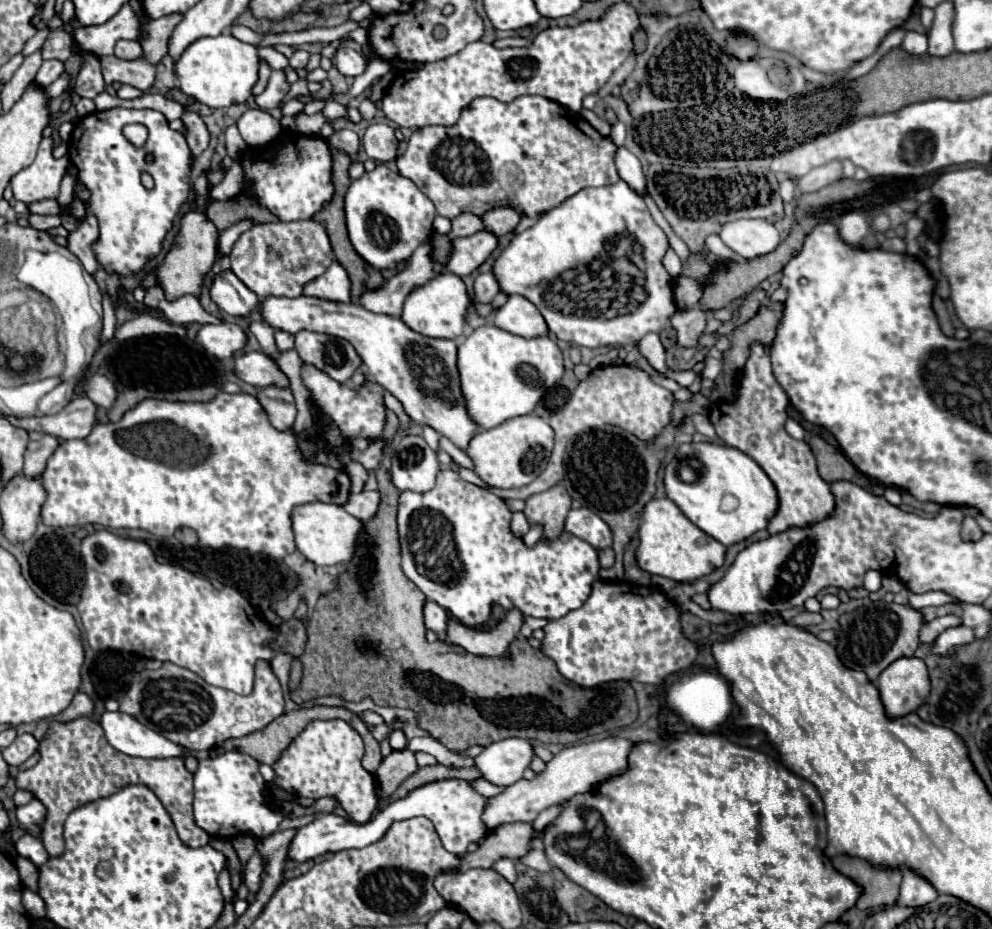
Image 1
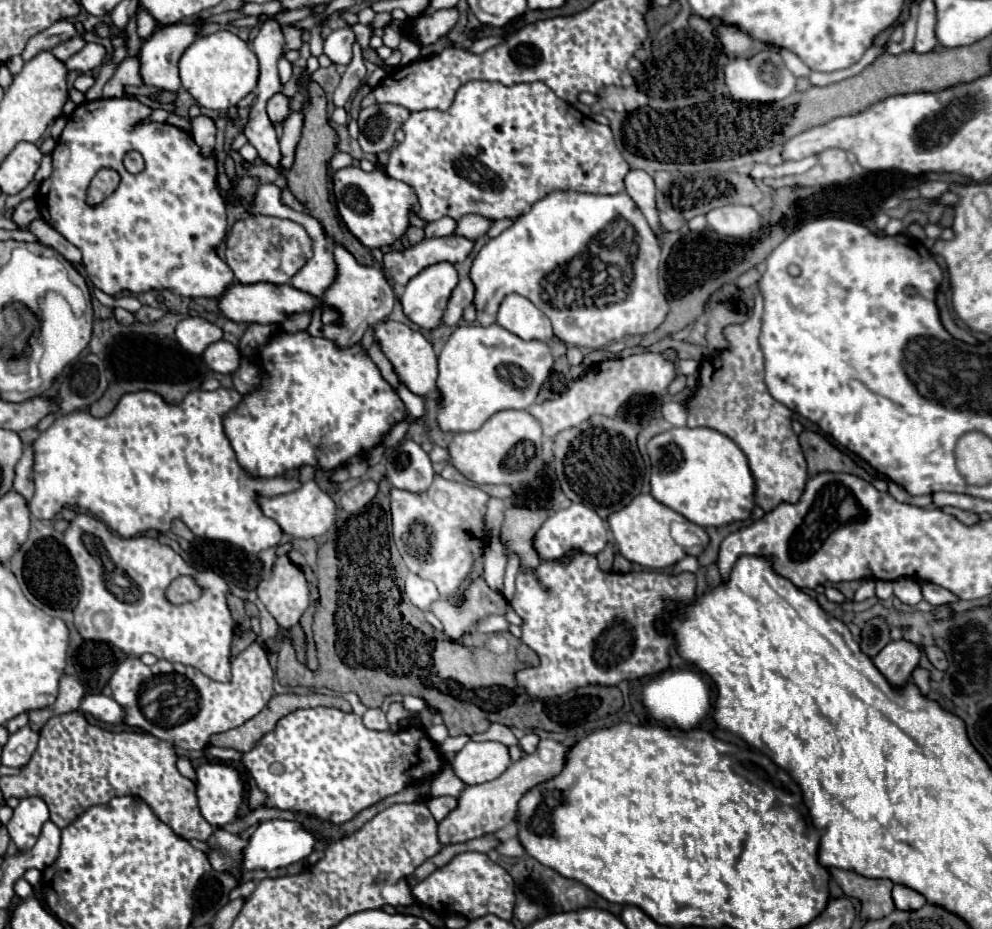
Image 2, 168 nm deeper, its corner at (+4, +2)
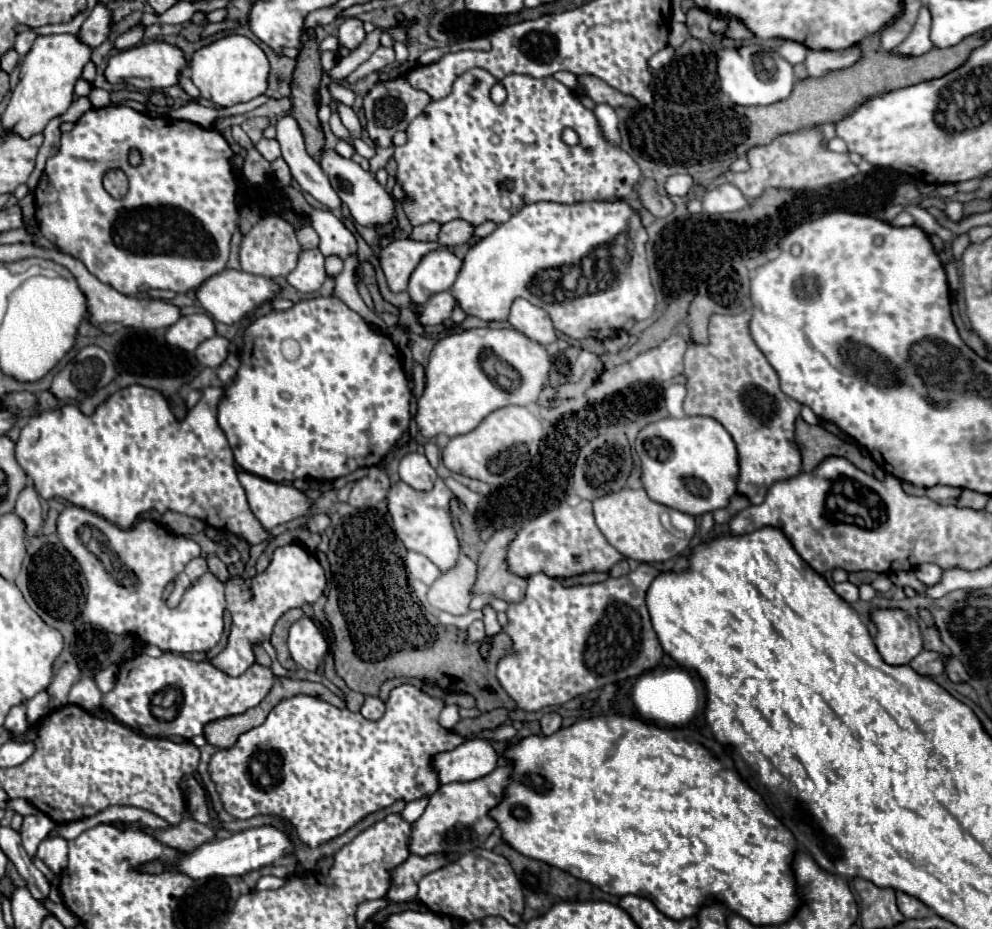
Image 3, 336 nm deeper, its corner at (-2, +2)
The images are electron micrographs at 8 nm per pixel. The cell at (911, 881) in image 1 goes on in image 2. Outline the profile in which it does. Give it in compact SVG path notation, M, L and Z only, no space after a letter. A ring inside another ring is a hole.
M905 885L893 887L893 901L895 901L897 909L905 909L905 911L917 911L919 907L923 907L927 903L927 899L921 893L917 893L915 889L905 887Z

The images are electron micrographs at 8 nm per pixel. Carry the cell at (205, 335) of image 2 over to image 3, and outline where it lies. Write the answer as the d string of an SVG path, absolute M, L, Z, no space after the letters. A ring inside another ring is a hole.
M187 315L171 325L165 333L169 345L183 351L195 351L199 343L215 335L215 325L207 315Z

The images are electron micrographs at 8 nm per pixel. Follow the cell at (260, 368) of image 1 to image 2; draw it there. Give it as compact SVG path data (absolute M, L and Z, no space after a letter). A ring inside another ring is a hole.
M217 341L213 345L209 345L203 353L203 359L207 363L209 369L213 369L215 373L225 373L225 375L233 375L239 369L241 363L241 353L233 343L227 341Z

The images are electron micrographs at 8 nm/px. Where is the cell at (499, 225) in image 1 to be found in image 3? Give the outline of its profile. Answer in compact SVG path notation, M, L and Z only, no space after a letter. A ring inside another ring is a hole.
M455 219L455 221L441 225L437 241L443 247L455 247L455 245L467 243L471 237L473 237L473 227L469 223L465 223L463 219Z

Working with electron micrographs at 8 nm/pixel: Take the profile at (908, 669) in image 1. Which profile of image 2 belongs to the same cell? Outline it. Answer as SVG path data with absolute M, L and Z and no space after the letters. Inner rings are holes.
M891 641L875 659L875 667L895 687L903 689L911 681L911 673L919 667L921 651L909 641Z

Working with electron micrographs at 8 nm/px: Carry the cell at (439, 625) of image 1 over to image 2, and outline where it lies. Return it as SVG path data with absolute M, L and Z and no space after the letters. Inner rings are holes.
M409 573L407 581L405 581L405 593L407 593L409 601L415 607L419 607L421 611L429 611L431 605L441 599L441 595L437 593L437 587L431 581L425 581L413 573Z

